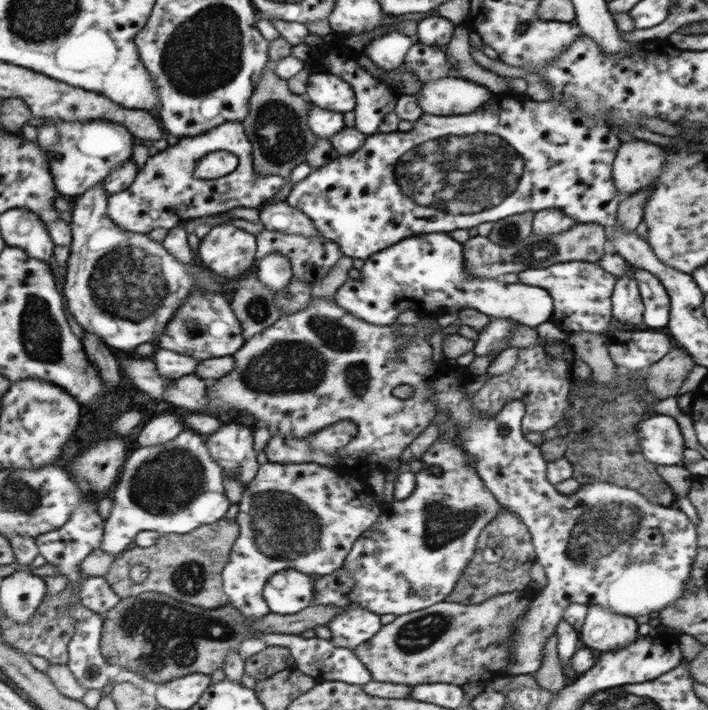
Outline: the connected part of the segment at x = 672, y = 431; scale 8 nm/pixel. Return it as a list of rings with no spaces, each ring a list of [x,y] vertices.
[[[652,414],[638,423],[638,446],[645,458],[654,465],[682,466],[685,442],[676,419]]]

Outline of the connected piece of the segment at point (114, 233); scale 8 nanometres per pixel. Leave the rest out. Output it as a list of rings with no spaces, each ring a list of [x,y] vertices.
[[[102,182],[98,183],[96,186],[92,187],[90,190],[85,193],[79,194],[76,198],[72,199],[74,204],[73,209],[68,214],[69,225],[72,230],[72,242],[69,246],[69,257],[67,260],[67,274],[64,282],[64,296],[66,297],[66,306],[68,306],[68,310],[74,316],[74,320],[80,324],[85,332],[93,332],[96,336],[100,336],[100,340],[102,342],[106,342],[106,344],[110,344],[110,346],[114,346],[114,348],[118,348],[120,350],[132,350],[136,349],[140,344],[144,344],[145,342],[150,342],[154,345],[155,340],[160,336],[162,331],[165,331],[165,326],[169,323],[168,320],[173,318],[174,312],[177,313],[177,310],[185,303],[185,300],[188,300],[191,297],[191,294],[198,289],[199,291],[231,291],[232,280],[228,282],[226,276],[219,276],[213,269],[207,268],[203,265],[203,269],[201,270],[200,276],[192,276],[190,274],[189,264],[183,264],[183,262],[178,262],[176,258],[174,258],[173,253],[170,253],[168,249],[165,248],[165,245],[152,241],[148,234],[138,234],[137,232],[128,232],[124,228],[120,228],[116,221],[112,219],[108,215],[108,201],[109,201],[109,192],[105,189],[105,186]]]

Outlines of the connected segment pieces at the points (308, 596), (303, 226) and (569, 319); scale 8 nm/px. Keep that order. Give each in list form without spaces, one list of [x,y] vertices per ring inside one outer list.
[[[286,569],[274,573],[266,581],[263,597],[272,613],[294,614],[314,602],[315,576]]]
[[[285,201],[266,202],[257,208],[259,217],[266,230],[299,234],[300,236],[319,236],[313,220],[297,208],[292,208]]]
[[[566,261],[558,264],[551,264],[546,268],[529,268],[517,274],[518,283],[535,286],[549,292],[553,298],[553,313],[549,320],[560,330],[565,333],[572,334],[578,331],[586,331],[596,333],[604,339],[609,339],[610,335],[610,319],[613,317],[611,309],[611,296],[616,282],[616,277],[609,272],[606,272],[598,262],[586,261]]]

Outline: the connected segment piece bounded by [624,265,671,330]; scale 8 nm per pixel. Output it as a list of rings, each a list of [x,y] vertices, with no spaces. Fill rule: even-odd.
[[[628,265],[624,271],[629,277],[638,281],[639,291],[643,300],[643,327],[659,329],[669,323],[670,297],[665,286],[651,272]]]

